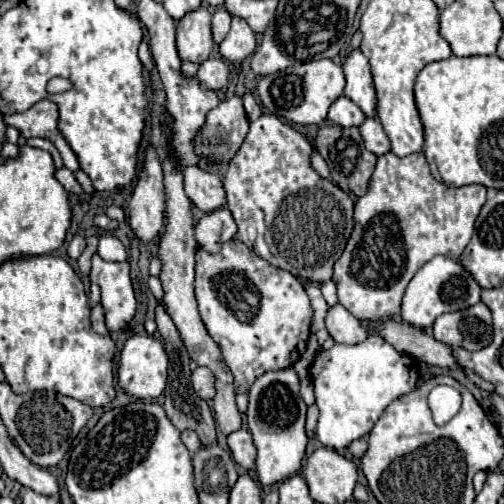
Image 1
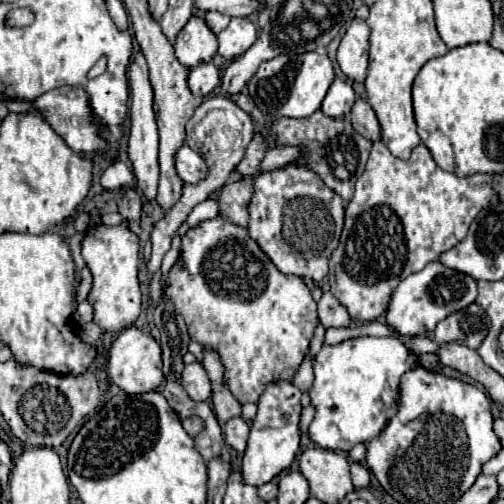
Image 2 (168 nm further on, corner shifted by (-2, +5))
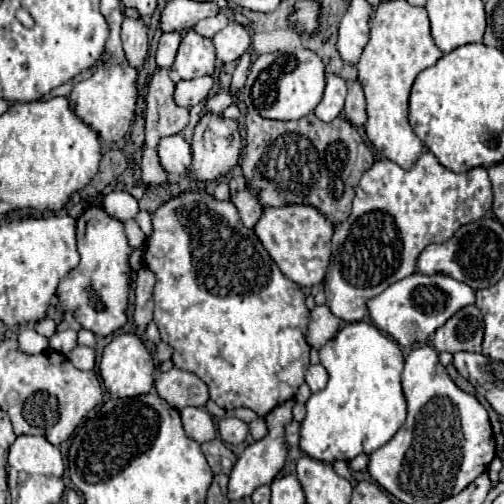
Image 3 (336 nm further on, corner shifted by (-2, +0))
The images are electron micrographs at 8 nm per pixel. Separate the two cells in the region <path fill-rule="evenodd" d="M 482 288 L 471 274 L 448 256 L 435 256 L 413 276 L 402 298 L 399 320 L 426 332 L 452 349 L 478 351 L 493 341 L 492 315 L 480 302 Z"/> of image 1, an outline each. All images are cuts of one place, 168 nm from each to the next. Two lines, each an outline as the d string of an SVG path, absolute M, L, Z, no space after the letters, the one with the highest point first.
M435 256L409 281L402 298L399 320L429 332L438 316L463 311L478 304L481 292L482 288L458 261L448 256Z
M478 302L463 311L443 314L437 317L430 332L435 340L448 344L452 349L463 348L471 352L481 350L493 341L494 329L491 311L483 302Z

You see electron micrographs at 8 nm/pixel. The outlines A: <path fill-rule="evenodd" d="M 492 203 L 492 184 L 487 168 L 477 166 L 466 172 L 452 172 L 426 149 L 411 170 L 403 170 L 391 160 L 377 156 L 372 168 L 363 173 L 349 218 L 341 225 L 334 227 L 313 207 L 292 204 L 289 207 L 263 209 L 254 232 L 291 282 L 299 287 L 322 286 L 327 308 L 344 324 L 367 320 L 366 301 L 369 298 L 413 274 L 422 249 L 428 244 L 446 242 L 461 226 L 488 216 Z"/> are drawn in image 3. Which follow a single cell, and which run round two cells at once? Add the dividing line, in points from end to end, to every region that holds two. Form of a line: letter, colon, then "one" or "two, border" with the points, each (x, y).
A: two, border (334, 227), (331, 236), (329, 261), (322, 286)

